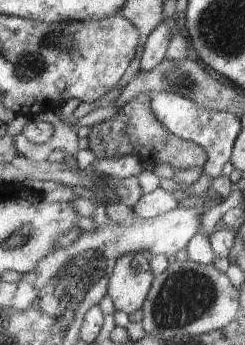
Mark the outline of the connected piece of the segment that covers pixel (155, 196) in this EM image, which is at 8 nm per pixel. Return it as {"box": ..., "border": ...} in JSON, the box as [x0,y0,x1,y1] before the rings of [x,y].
{"box":[132,187,182,219],"border":[[[162,187],[156,188],[150,193],[144,193],[138,203],[132,207],[134,215],[140,219],[148,219],[164,215],[180,205],[182,194],[164,190]]]}

